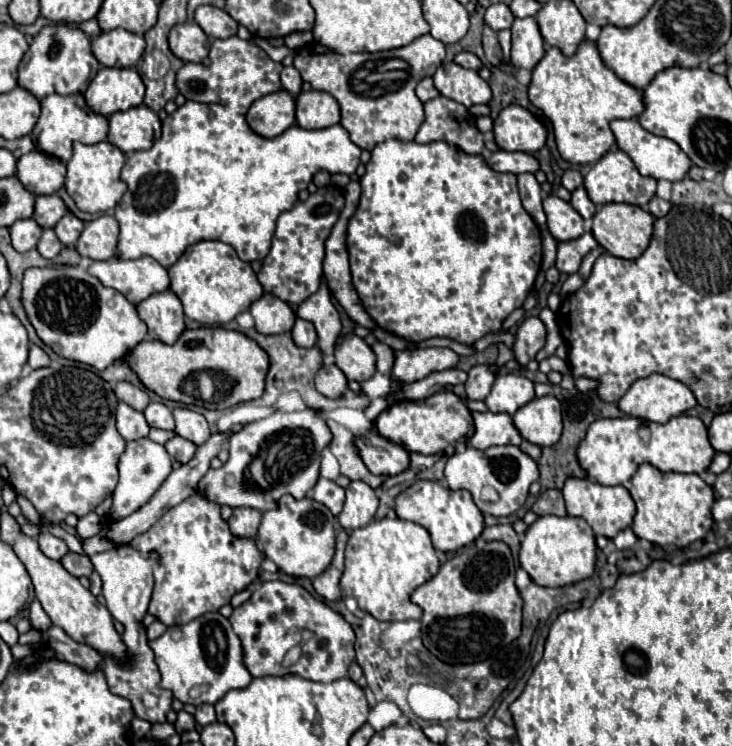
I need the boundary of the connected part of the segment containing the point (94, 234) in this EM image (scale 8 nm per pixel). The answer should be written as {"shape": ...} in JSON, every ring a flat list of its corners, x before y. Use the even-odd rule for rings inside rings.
{"shape":[[100,215,94,221,88,221,76,249,80,255,90,257,90,259,110,259,118,253,118,221,112,215]]}

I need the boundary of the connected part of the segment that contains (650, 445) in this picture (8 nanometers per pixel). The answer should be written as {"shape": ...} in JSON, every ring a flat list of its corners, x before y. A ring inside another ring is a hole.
{"shape":[[676,415,666,425,642,423,636,417,596,419,578,447,578,461,588,471,588,477,602,485,622,485,632,479,642,463,650,463,660,471,674,473,704,473,716,451,708,441,706,425,698,417],[644,429,644,435,642,435]]}

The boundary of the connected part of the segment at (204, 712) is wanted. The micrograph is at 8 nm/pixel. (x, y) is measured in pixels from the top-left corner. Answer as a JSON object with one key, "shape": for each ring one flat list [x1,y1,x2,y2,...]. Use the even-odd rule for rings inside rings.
{"shape":[[200,705,194,713,196,721,200,725,208,725,208,723,214,723,216,721,216,713,214,713,214,705]]}

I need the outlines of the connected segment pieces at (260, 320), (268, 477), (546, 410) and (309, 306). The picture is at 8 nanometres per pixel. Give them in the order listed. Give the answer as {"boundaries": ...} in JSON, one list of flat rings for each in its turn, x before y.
{"boundaries":[[[264,293,258,301,252,303,250,315,254,317,256,331,264,335,288,333,296,321,296,315,290,305,270,293]],[[302,409,302,411,274,411,272,415,248,423,240,433,234,433,228,441,230,457,220,469,210,469,198,483,198,493,206,497,212,503,218,503,220,507,228,505,232,509,236,507,250,507,258,511,276,509,276,501,282,495,292,495,296,499,304,499,306,493,316,485,320,477,320,459,322,449,326,449,332,443,332,433,326,425,326,419,316,409]],[[552,395,536,397,528,405,520,407,512,421,516,429,520,429,522,439,538,447,550,447,560,439,562,433,560,401]],[[324,279,320,283,320,289,298,307,298,317,314,323,316,335,318,335,316,347,322,351,322,357,330,355,334,351,342,325,340,325,338,309,334,307,330,297,328,283]]]}

